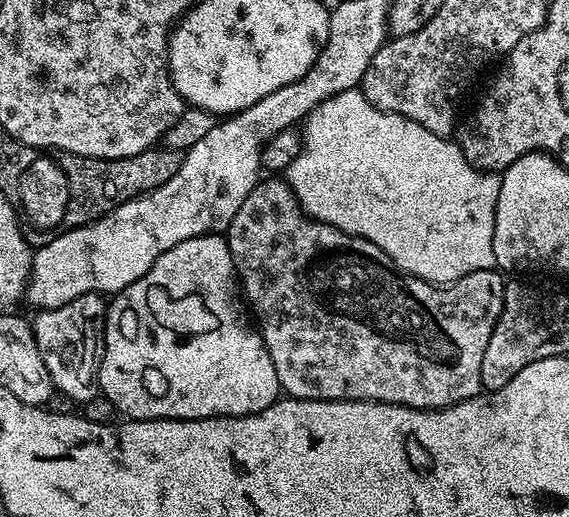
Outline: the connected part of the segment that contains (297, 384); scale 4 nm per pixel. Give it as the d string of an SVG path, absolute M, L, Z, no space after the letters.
M264 179L255 185L250 195L246 195L246 203L238 207L238 215L234 215L234 219L229 223L226 240L232 261L236 264L239 288L254 317L256 312L258 332L264 339L266 351L270 351L270 359L274 359L274 371L278 371L280 388L289 398L297 401L380 401L384 405L405 405L410 409L448 409L460 401L481 396L482 355L486 355L486 343L490 343L490 335L502 315L506 284L503 272L495 268L474 271L443 287L434 285L431 281L409 277L392 264L390 255L386 255L386 251L380 245L361 237L351 237L332 225L309 217L284 179Z

